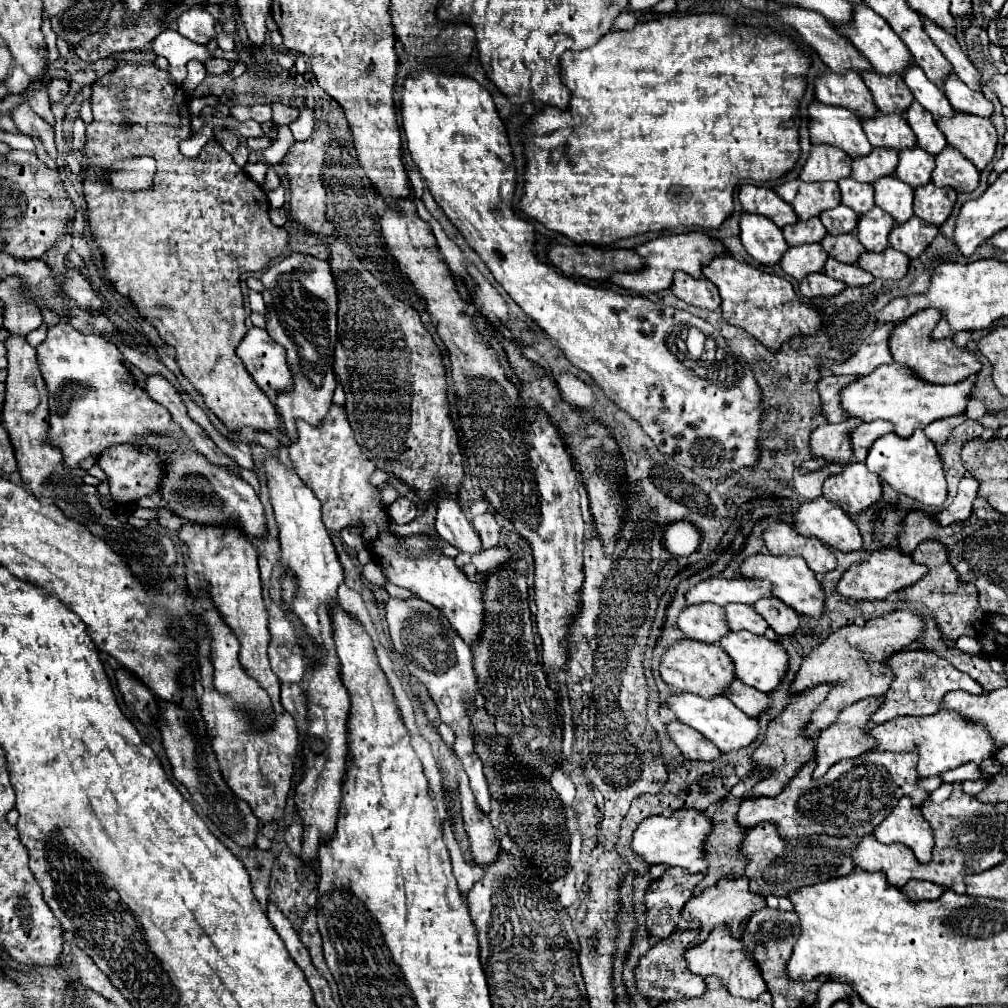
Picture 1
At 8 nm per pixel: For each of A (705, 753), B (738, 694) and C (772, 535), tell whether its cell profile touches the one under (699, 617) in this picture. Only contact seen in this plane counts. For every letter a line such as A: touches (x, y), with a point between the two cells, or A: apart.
A: apart
B: apart
C: apart

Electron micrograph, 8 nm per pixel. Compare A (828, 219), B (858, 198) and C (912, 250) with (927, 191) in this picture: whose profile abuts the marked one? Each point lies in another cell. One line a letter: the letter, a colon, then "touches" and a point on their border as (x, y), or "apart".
A: apart
B: apart
C: touches (926, 221)

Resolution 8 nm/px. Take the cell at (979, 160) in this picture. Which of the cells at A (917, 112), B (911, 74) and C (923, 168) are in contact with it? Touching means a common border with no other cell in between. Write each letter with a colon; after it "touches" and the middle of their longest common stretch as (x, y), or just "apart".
A: touches (941, 131)
B: touches (945, 116)
C: apart

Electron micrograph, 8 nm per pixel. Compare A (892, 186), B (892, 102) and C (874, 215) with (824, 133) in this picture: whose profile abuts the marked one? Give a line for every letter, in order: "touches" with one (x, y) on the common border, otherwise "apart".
A: apart
B: apart
C: apart

